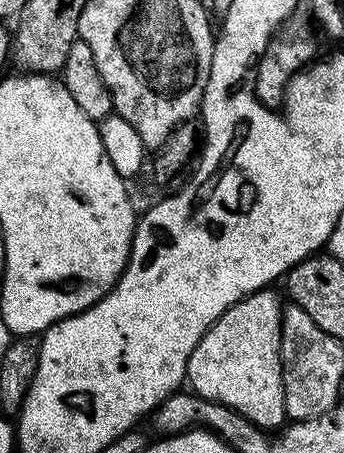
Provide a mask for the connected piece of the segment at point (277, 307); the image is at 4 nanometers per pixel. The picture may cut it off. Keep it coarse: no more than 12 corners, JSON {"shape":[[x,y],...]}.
{"shape":[[275,290],[198,341],[186,383],[265,429],[285,426]]}

